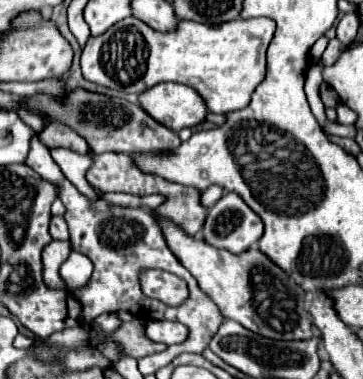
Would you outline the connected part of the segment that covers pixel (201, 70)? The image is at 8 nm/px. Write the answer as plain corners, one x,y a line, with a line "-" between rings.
127,17
101,37
89,37
81,53
81,73
87,81
121,93
143,93
157,83
183,83
201,95
211,113
243,109
253,89
265,77
265,51
275,23
267,17
205,25
179,21
173,33
157,33
135,17

